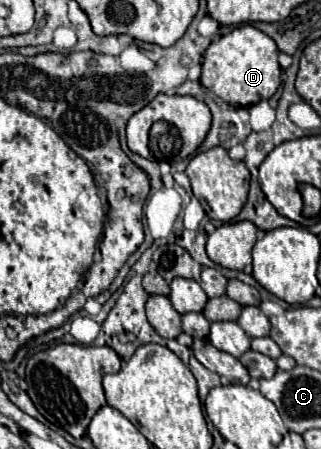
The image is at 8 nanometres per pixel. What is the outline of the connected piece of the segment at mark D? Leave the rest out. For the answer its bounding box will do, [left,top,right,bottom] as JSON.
[200,24,282,108]

